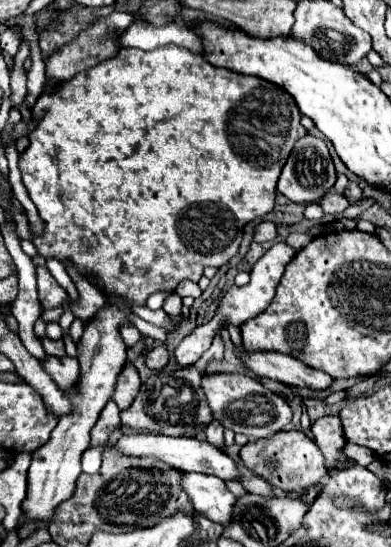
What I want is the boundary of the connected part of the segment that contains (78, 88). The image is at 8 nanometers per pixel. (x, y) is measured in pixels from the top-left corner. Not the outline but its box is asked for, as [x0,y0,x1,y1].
[18,45,308,527]

